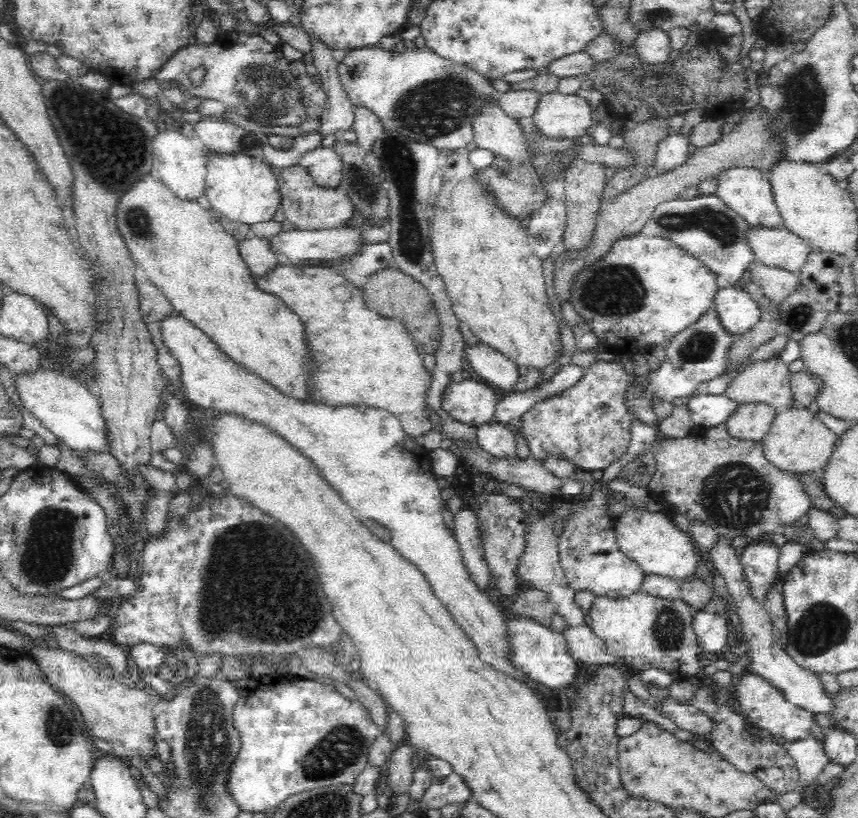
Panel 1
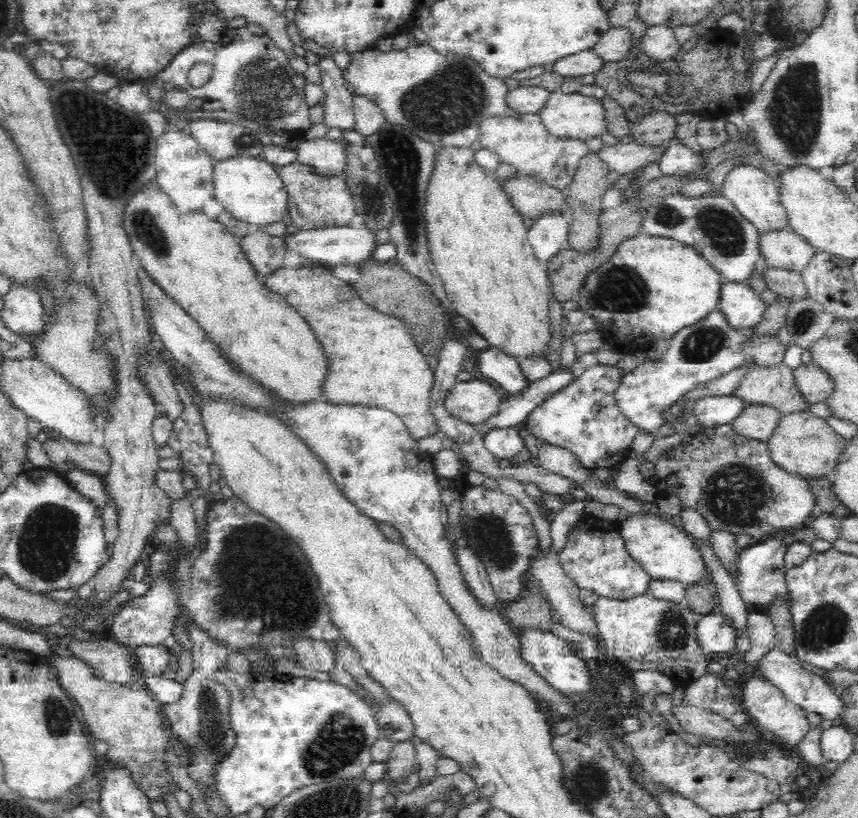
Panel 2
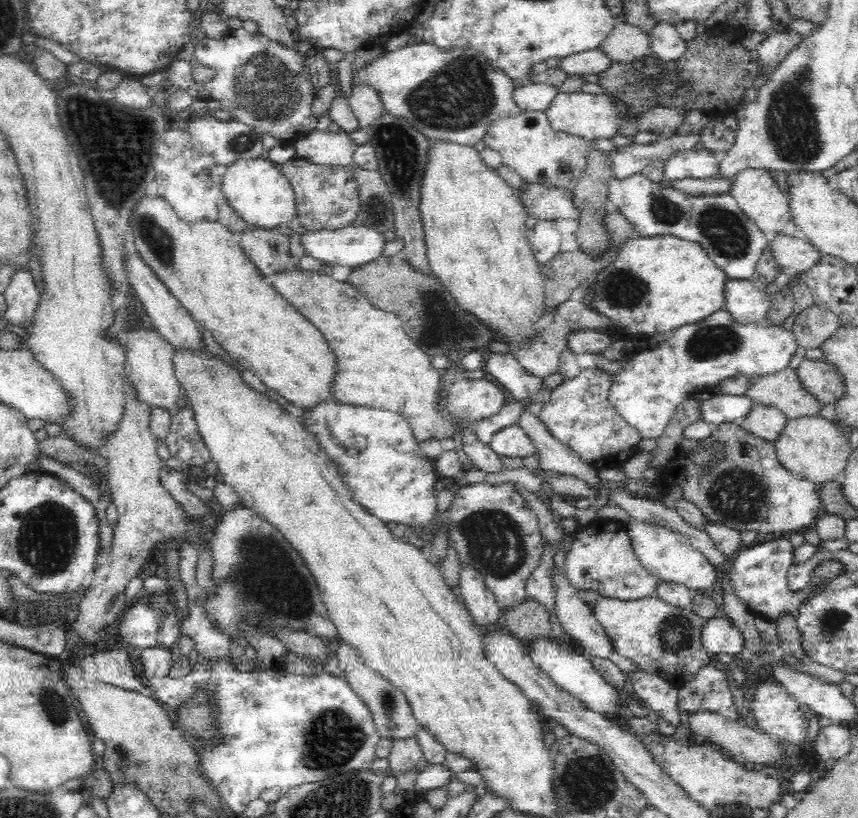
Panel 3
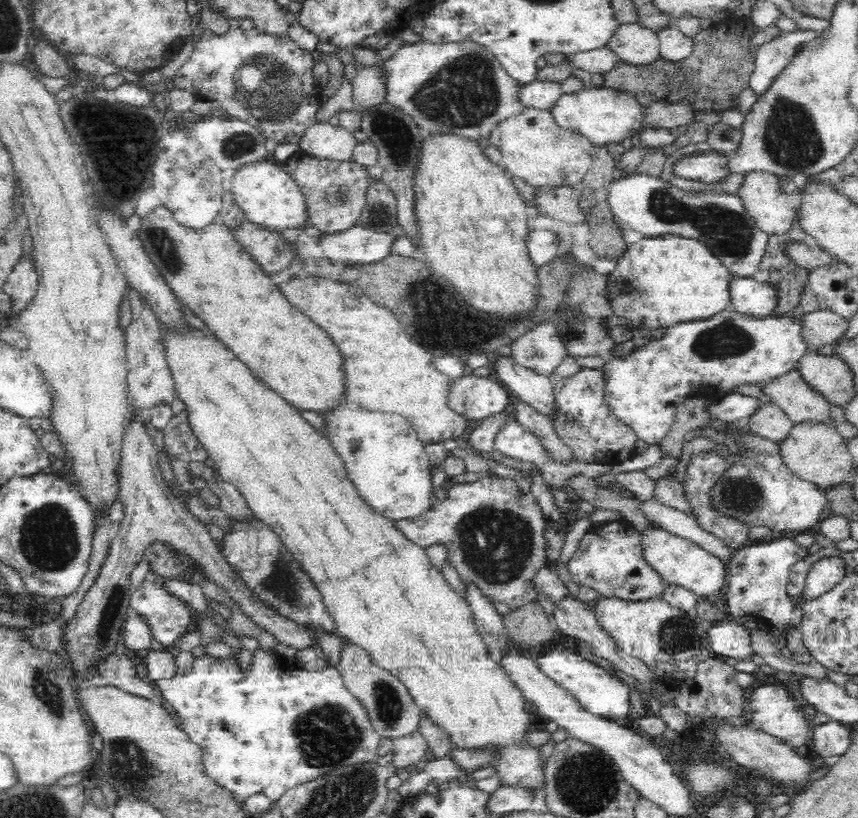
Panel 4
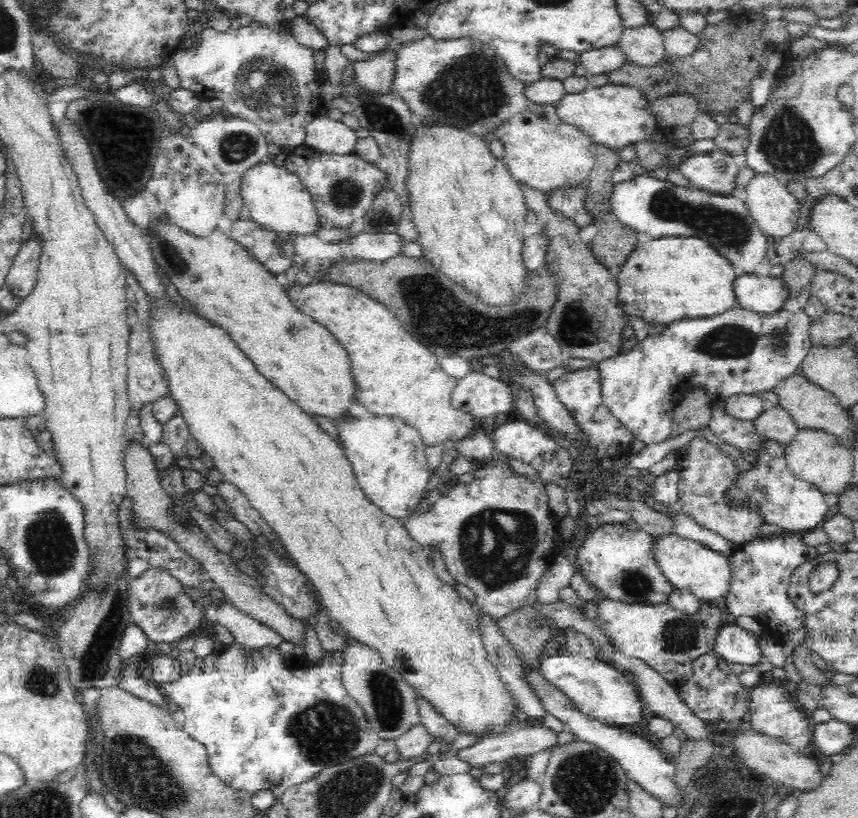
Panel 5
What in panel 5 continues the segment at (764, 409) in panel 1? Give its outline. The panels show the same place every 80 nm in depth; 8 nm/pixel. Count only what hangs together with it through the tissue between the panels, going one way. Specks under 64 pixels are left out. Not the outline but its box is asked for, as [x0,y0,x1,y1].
[753,406,800,446]

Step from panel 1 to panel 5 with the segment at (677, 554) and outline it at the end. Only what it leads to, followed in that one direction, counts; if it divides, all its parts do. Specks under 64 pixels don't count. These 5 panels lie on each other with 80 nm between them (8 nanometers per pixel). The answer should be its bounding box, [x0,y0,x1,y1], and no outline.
[654,533,732,604]

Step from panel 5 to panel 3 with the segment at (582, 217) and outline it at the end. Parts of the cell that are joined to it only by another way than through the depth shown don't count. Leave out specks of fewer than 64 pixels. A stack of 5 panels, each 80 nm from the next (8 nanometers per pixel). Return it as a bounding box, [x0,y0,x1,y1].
[519,183,580,220]

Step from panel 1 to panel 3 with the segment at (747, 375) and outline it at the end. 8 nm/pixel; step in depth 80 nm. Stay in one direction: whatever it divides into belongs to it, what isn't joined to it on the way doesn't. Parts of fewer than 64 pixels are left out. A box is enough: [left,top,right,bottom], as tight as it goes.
[744,367,821,420]

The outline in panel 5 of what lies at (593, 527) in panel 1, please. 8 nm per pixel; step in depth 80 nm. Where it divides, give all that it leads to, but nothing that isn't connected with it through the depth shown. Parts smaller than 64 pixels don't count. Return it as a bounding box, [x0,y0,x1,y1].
[576,520,675,604]

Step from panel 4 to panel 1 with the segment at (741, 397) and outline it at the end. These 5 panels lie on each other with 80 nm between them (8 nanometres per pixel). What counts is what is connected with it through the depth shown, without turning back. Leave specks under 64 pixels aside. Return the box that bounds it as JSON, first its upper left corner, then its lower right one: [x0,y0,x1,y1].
[688,395,739,429]

